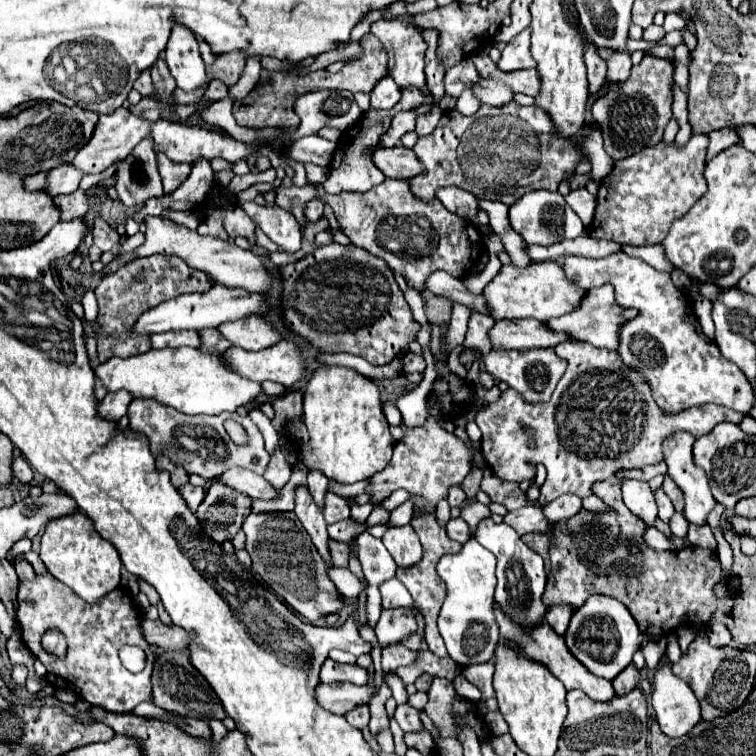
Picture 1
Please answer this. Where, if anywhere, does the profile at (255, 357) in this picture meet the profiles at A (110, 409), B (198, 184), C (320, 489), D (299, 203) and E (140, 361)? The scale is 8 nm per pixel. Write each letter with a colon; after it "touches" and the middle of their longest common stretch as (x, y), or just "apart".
A: apart
B: apart
C: apart
D: apart
E: touches (236, 372)

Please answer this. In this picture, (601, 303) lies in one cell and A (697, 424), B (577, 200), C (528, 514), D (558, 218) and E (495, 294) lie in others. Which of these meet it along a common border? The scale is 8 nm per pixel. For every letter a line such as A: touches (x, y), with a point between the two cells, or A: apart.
A: touches (591, 344)
B: apart
C: apart
D: apart
E: touches (570, 311)

